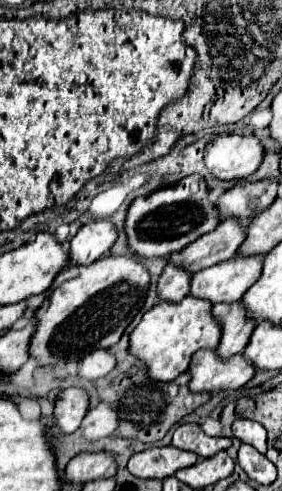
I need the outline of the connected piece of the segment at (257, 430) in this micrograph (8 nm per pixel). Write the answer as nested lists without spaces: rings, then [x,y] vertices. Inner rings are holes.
[[[236,419],[232,425],[234,437],[238,437],[242,443],[250,443],[260,453],[266,453],[266,429],[258,421],[250,419]]]

